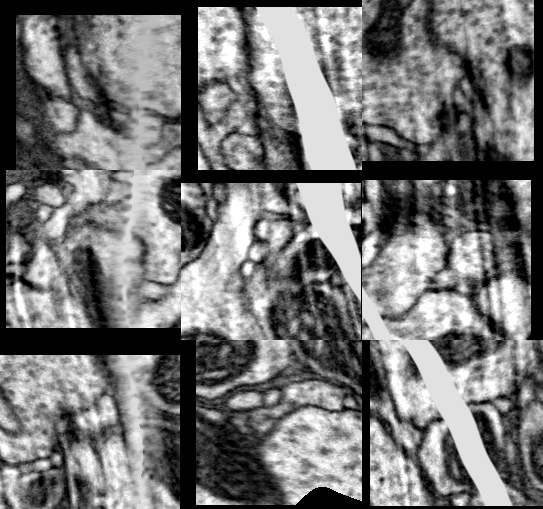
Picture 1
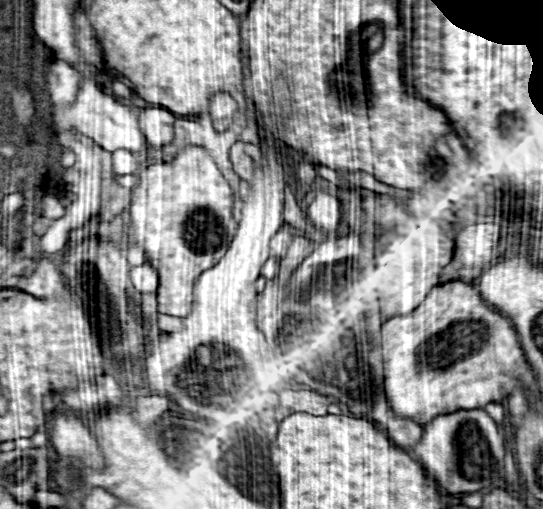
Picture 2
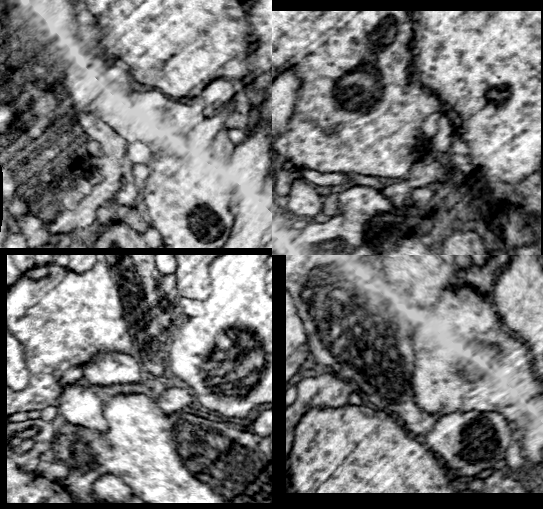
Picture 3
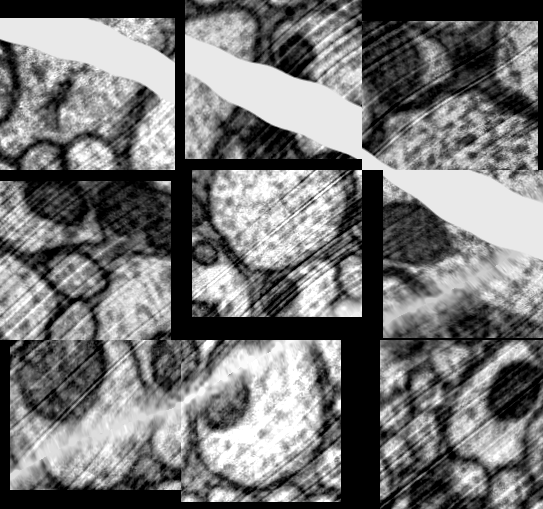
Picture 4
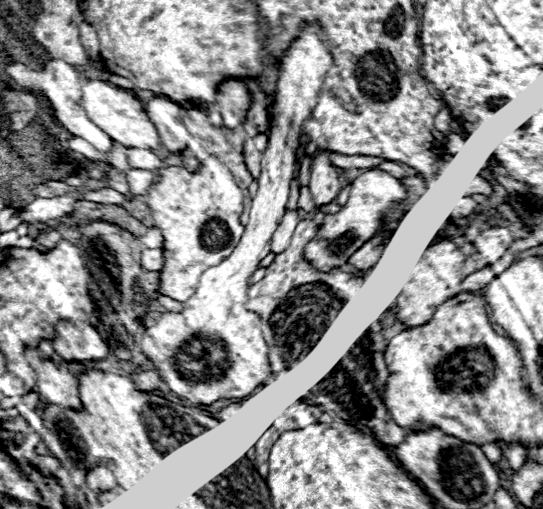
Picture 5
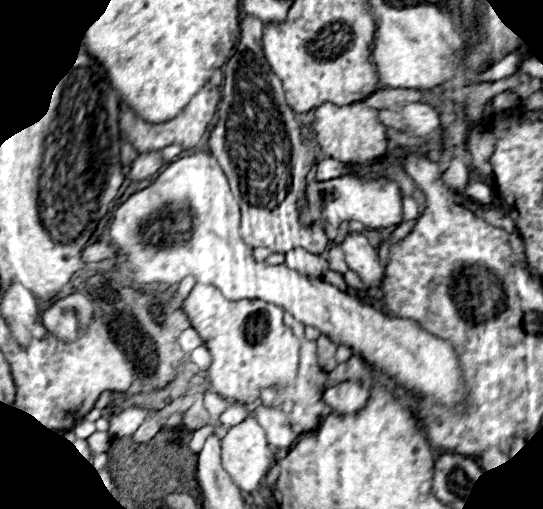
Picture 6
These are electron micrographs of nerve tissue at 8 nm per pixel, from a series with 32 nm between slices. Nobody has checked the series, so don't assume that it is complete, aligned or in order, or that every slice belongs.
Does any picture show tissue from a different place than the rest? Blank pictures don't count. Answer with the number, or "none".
4

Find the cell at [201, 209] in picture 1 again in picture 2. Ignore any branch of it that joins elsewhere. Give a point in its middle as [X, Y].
[185, 209]

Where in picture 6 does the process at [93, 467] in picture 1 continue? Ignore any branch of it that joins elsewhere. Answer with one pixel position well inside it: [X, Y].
[17, 309]

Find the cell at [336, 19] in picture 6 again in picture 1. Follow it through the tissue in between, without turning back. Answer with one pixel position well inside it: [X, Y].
[462, 343]

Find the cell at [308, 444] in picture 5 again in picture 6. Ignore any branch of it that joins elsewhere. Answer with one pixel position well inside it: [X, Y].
[168, 22]

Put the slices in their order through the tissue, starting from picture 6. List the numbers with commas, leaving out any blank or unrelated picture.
6, 5, 3, 2, 1

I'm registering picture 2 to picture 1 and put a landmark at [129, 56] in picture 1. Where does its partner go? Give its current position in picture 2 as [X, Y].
[131, 22]

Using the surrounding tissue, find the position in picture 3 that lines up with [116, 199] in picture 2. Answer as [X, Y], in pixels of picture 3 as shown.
[133, 185]

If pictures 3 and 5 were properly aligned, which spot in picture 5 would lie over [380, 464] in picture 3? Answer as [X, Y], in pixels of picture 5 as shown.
[346, 470]

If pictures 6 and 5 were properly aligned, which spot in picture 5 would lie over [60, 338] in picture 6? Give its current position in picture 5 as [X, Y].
[53, 325]

